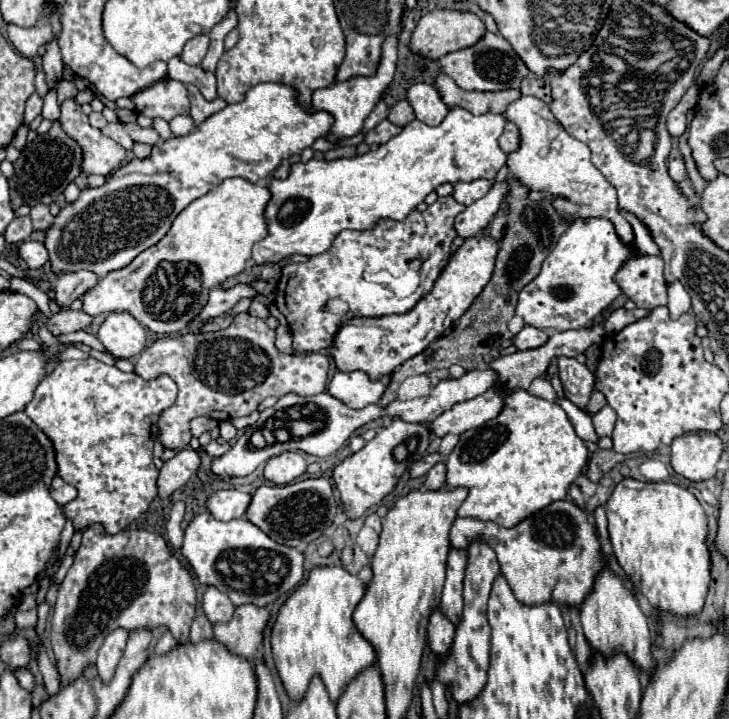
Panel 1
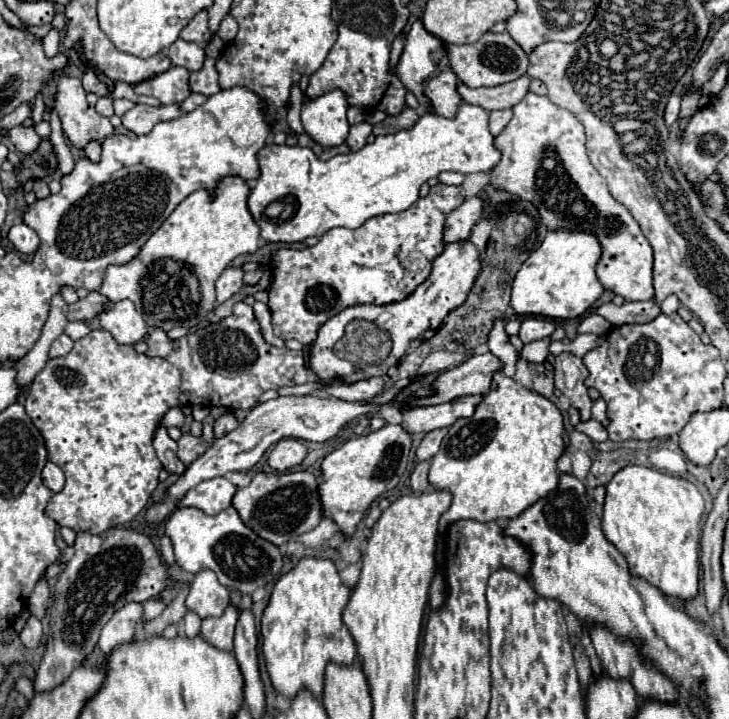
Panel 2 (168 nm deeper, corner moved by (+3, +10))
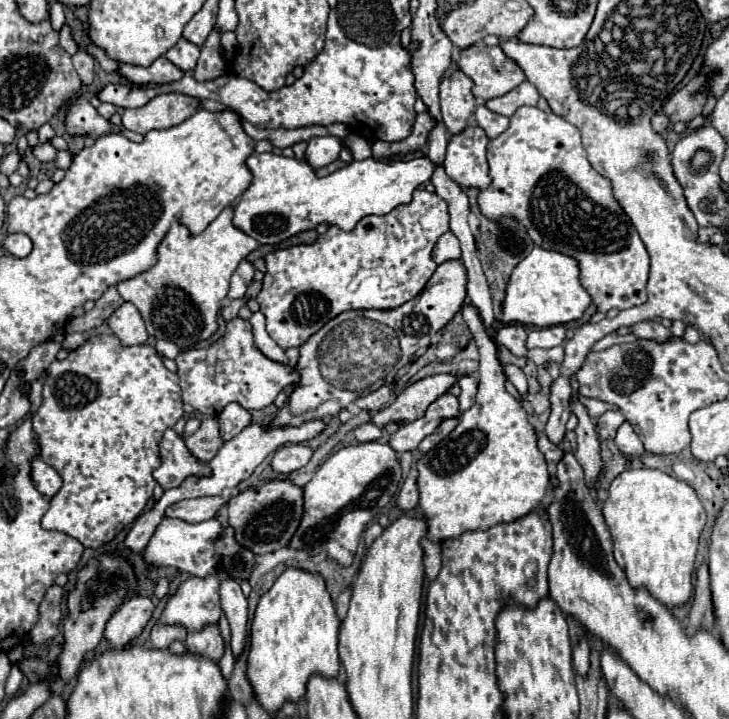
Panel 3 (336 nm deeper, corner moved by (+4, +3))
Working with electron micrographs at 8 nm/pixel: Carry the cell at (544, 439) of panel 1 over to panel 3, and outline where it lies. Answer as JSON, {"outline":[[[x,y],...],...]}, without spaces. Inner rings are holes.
{"outline":[[[462,307],[464,321],[472,331],[474,341],[480,349],[480,369],[478,369],[478,395],[476,403],[460,415],[460,423],[456,429],[442,439],[428,455],[422,455],[418,461],[418,491],[420,491],[420,507],[424,517],[428,517],[428,539],[432,543],[440,543],[444,539],[462,535],[474,529],[490,529],[498,523],[512,523],[520,517],[526,517],[534,511],[546,491],[550,489],[550,473],[542,451],[538,449],[538,437],[534,427],[530,425],[530,417],[522,407],[522,401],[514,399],[504,389],[504,367],[496,355],[496,343],[484,331],[480,317],[474,309]]]}

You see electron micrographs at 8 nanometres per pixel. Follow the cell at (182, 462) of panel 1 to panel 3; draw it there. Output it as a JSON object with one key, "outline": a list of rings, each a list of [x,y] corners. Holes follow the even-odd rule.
{"outline":[[[216,417],[204,419],[200,429],[194,435],[186,437],[186,447],[188,447],[190,455],[196,457],[200,463],[208,463],[210,459],[214,459],[214,455],[218,453],[222,443],[224,441],[222,441],[222,437],[218,433]]]}

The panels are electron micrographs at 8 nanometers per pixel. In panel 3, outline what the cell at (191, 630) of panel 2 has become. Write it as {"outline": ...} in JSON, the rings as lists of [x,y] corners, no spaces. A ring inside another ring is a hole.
{"outline":[[[156,623],[152,629],[152,635],[150,635],[150,641],[152,641],[152,647],[166,649],[176,639],[184,641],[186,635],[188,635],[188,631],[182,625],[160,625],[160,623]]]}

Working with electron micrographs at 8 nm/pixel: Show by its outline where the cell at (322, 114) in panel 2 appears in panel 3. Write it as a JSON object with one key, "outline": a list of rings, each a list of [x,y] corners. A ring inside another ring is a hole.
{"outline":[[[312,137],[308,141],[308,149],[306,149],[306,161],[318,169],[318,167],[324,167],[332,161],[338,159],[340,155],[340,149],[342,149],[342,139],[338,137]]]}

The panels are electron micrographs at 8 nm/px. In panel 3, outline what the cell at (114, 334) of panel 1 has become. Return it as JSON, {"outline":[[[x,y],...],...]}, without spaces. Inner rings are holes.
{"outline":[[[122,303],[108,319],[108,327],[122,341],[122,345],[142,345],[148,339],[144,321],[132,303]]]}

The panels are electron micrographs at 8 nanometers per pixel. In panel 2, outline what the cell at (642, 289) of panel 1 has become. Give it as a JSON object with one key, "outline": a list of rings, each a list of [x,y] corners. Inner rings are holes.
{"outline":[[[529,92],[513,106],[513,118],[493,146],[501,152],[501,162],[489,174],[495,190],[529,200],[537,206],[541,222],[549,230],[593,232],[601,244],[597,278],[603,288],[623,296],[625,302],[653,300],[651,244],[629,210],[609,194],[605,178],[589,162],[583,124],[569,110],[555,106],[547,96]]]}

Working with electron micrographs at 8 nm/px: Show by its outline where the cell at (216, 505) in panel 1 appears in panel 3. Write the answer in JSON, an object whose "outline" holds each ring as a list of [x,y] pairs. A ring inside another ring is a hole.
{"outline":[[[196,497],[196,499],[186,499],[172,503],[168,507],[166,517],[176,517],[188,523],[200,523],[218,517],[220,509],[226,505],[224,497]]]}

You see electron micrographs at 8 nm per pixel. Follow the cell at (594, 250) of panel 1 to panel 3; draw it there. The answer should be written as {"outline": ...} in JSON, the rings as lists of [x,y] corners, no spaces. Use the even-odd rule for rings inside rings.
{"outline":[[[536,247],[526,259],[522,259],[516,265],[516,269],[510,275],[502,321],[534,325],[534,327],[562,325],[580,319],[590,303],[592,297],[580,283],[578,261],[570,255]]]}

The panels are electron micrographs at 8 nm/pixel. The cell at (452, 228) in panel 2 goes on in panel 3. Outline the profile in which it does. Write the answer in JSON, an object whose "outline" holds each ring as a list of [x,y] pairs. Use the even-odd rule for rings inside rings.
{"outline":[[[446,231],[438,239],[438,243],[436,243],[434,251],[432,251],[432,259],[436,263],[444,263],[448,259],[460,259],[460,241],[452,231]]]}

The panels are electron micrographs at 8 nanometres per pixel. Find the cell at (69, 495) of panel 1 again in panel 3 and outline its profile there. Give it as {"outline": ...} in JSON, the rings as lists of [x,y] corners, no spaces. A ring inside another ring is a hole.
{"outline":[[[42,459],[32,461],[32,481],[34,481],[34,487],[46,497],[54,497],[62,487],[62,477]]]}

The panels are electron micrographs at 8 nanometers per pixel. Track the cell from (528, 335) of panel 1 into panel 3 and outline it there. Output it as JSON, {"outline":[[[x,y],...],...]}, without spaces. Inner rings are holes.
{"outline":[[[556,325],[556,327],[542,327],[542,329],[530,329],[528,331],[528,339],[526,339],[526,347],[534,349],[534,347],[542,347],[542,349],[550,349],[556,347],[564,341],[564,327]]]}

